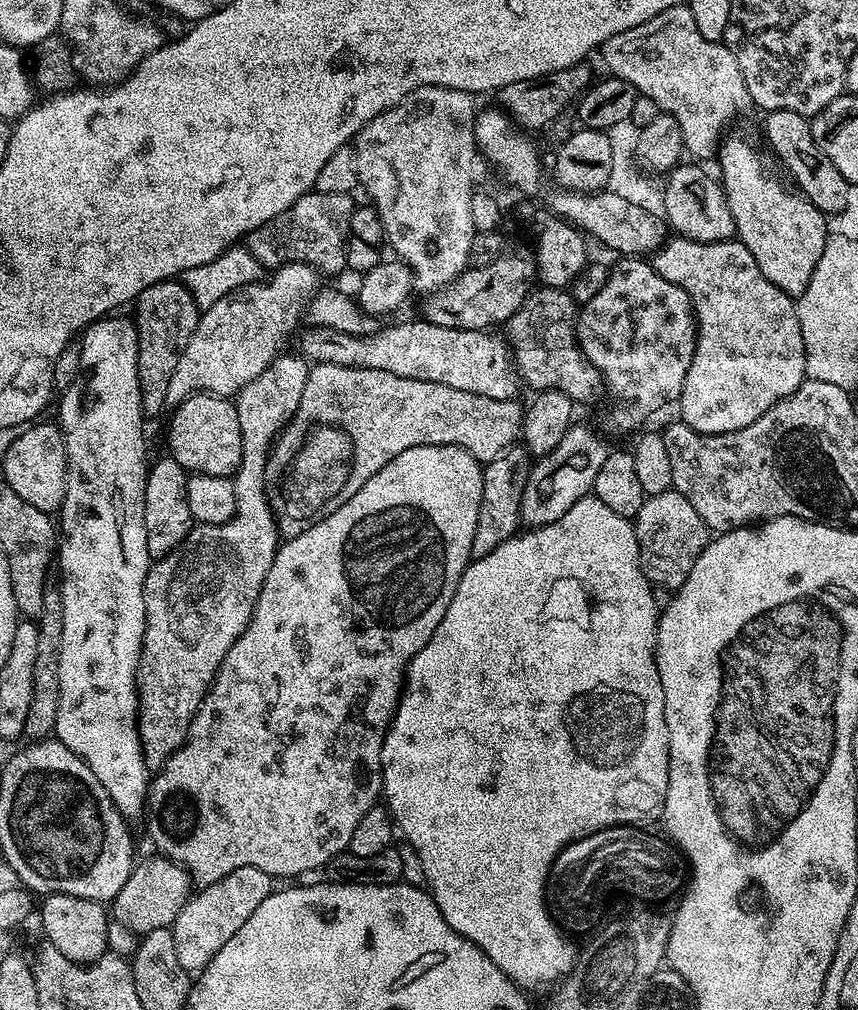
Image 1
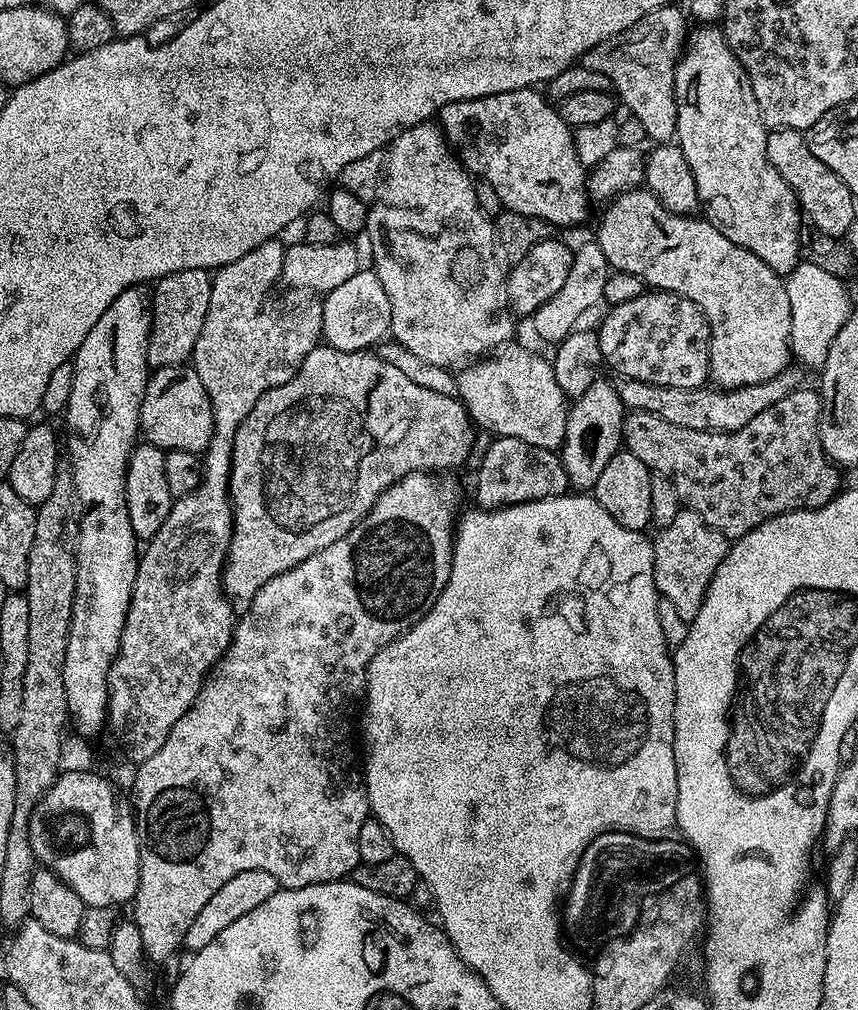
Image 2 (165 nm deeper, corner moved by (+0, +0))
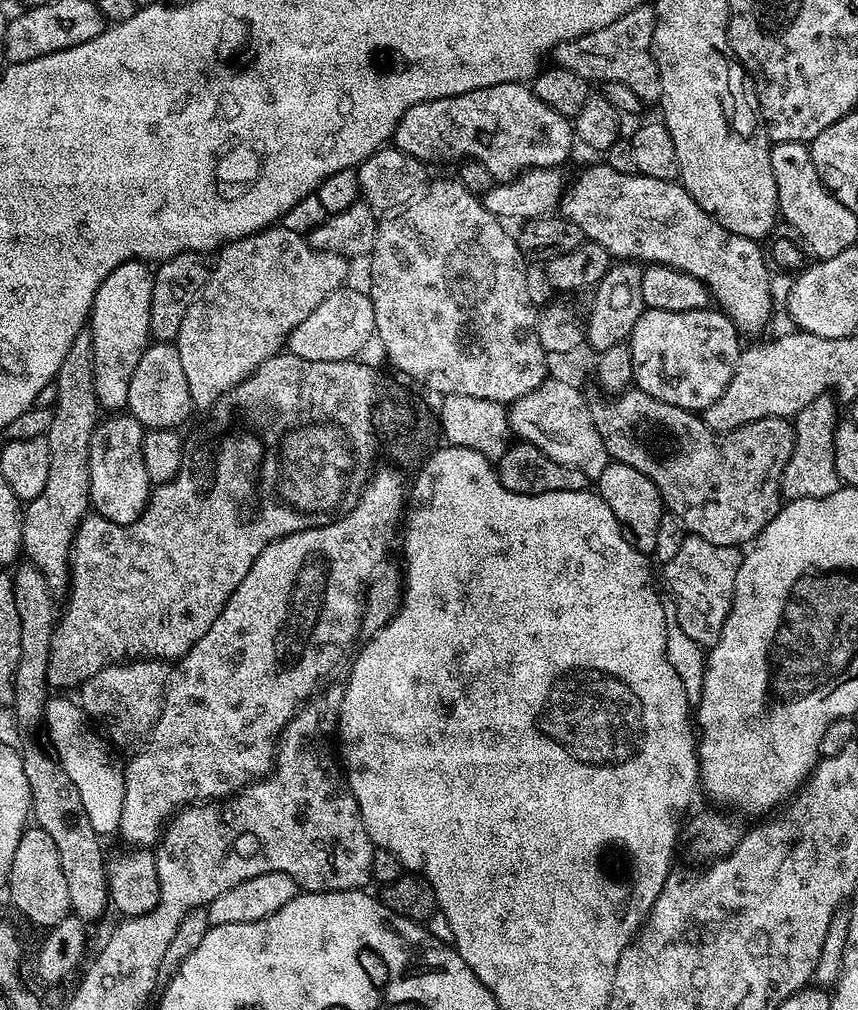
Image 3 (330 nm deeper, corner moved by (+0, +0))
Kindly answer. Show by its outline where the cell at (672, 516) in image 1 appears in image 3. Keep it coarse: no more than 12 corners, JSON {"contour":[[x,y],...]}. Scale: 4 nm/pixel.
{"contour":[[688,534],[663,565],[678,626],[720,640],[739,547]]}

